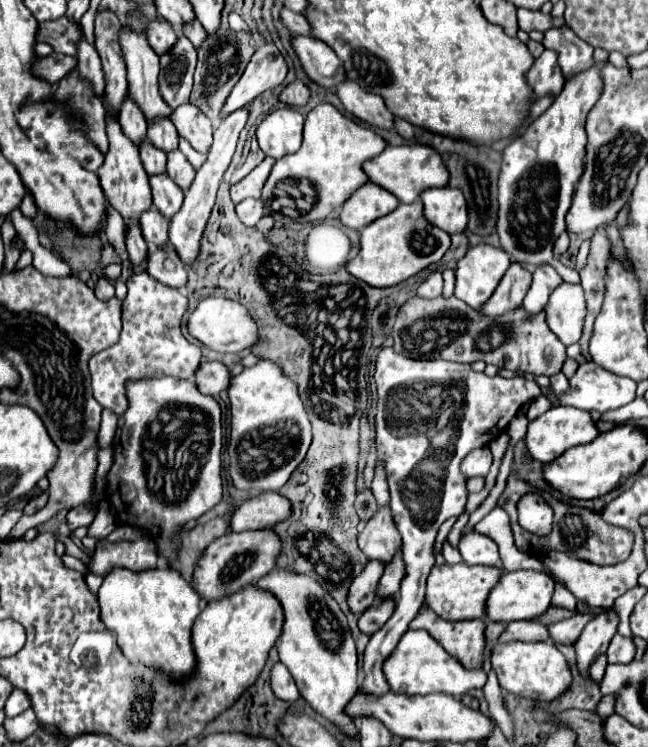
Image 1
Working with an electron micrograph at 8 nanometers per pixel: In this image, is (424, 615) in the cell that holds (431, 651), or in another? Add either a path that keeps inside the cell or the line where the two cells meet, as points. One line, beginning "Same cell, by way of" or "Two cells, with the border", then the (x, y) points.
Two cells, with the border (410, 627), (412, 629), (426, 630), (453, 658), (456, 658), (463, 665), (463, 668), (472, 671), (483, 669)

